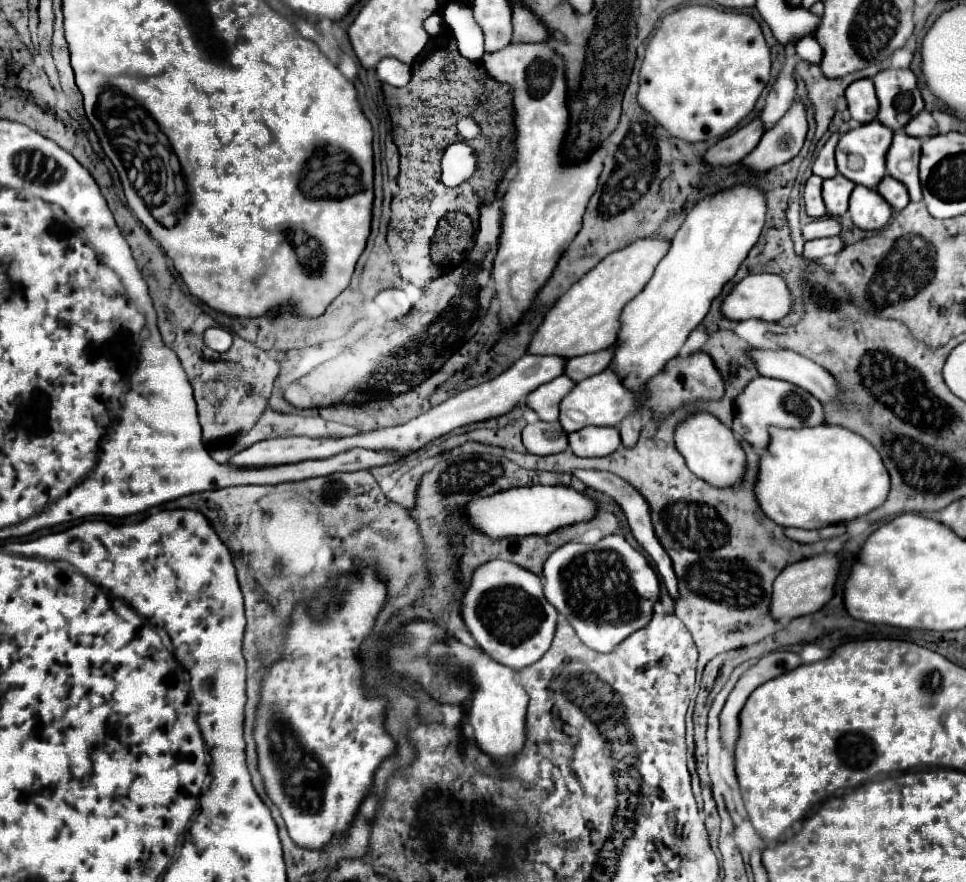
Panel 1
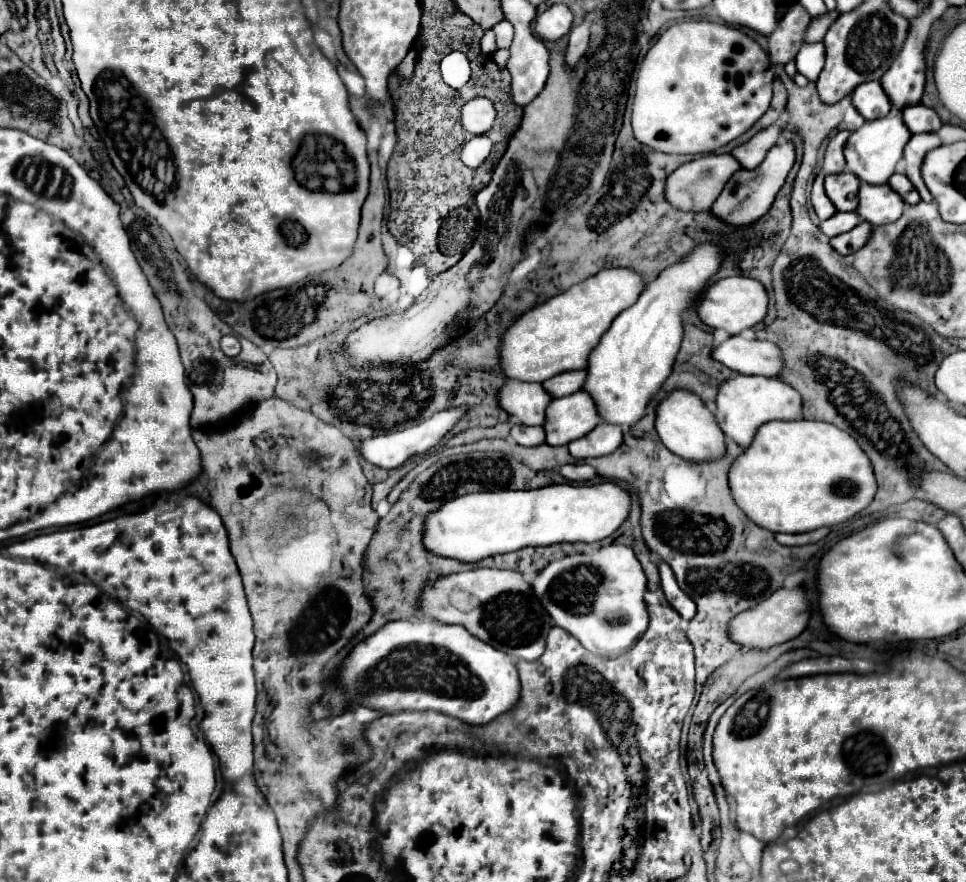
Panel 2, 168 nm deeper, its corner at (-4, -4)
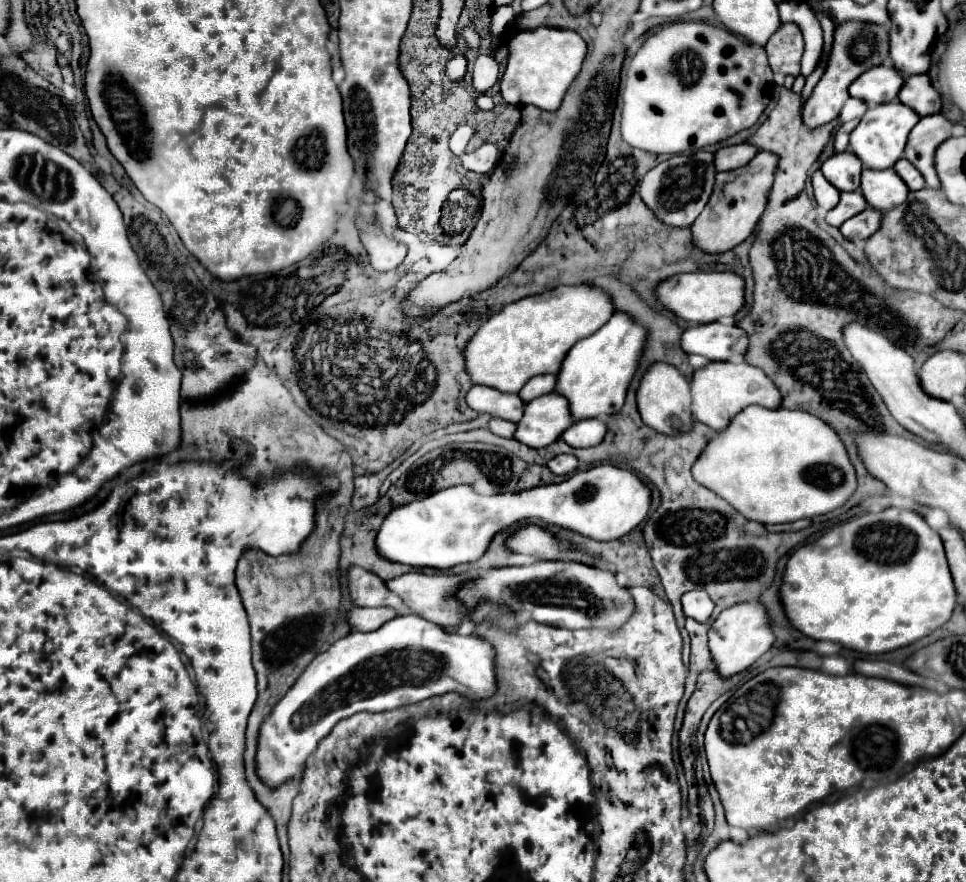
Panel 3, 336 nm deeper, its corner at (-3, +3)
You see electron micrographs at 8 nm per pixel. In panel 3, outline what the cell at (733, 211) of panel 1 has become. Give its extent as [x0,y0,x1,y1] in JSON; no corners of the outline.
[555,311,647,419]

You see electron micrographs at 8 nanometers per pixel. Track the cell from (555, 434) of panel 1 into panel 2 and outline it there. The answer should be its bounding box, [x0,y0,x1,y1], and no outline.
[510,426,544,446]

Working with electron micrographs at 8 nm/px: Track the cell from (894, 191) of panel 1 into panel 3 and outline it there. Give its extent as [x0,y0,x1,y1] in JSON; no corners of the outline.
[893,159,925,191]

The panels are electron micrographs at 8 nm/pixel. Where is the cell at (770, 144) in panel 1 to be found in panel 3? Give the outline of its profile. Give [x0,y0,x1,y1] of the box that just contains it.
[691,151,779,253]

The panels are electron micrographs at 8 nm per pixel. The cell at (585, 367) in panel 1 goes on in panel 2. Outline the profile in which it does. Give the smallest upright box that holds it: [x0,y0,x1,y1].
[542,370,584,398]

